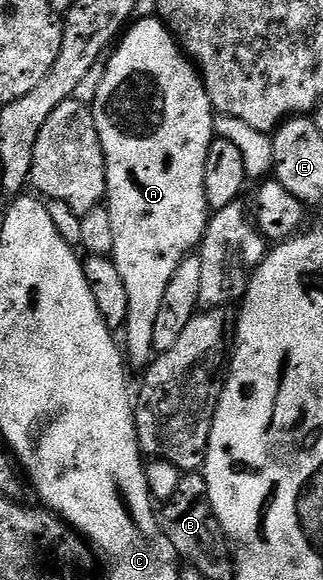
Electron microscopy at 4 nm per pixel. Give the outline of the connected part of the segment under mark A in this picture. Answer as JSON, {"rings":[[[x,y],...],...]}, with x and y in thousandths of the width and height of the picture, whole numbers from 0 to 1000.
{"rings":[[[430,31],[399,41],[396,52],[375,62],[372,72],[350,83],[337,100],[325,103],[322,140],[310,140],[310,153],[297,153],[297,167],[285,179],[297,229],[310,229],[310,250],[322,257],[322,271],[328,272],[325,348],[334,352],[334,362],[347,374],[347,397],[359,402],[359,422],[347,445],[359,464],[372,464],[372,479],[381,481],[384,498],[396,503],[396,547],[384,566],[384,576],[390,576],[384,605],[396,614],[399,631],[406,634],[430,633],[430,636],[461,633],[483,610],[471,588],[471,567],[483,567],[483,540],[495,540],[495,519],[508,519],[508,498],[520,498],[520,484],[533,484],[545,464],[576,448],[579,440],[591,438],[625,417],[638,400],[638,383],[650,379],[656,369],[632,329],[632,298],[644,284],[644,257],[669,236],[669,193],[644,167],[638,150],[625,145],[625,131],[613,117],[563,86],[523,45],[498,31],[474,31],[440,34]]]}

